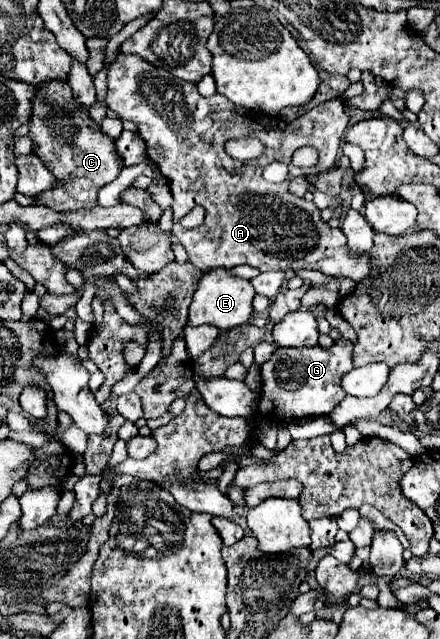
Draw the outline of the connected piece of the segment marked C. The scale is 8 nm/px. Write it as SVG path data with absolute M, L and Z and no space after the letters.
M53 81L45 89L37 89L33 103L33 117L29 121L29 137L37 143L35 153L57 173L57 177L69 177L65 185L51 189L51 193L41 193L35 197L39 205L49 205L57 211L77 211L91 209L97 205L97 191L111 183L121 173L121 157L117 155L115 141L101 133L101 127L89 117L87 109L81 109L73 101L71 89L63 81Z

